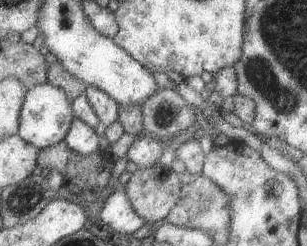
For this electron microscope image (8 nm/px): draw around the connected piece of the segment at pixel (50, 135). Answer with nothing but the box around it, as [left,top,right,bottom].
[19,82,74,149]

